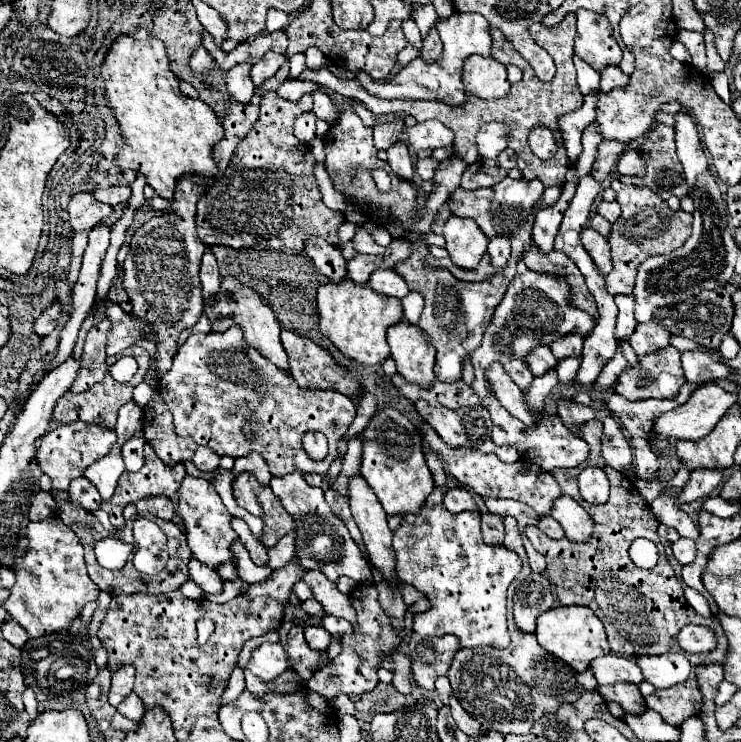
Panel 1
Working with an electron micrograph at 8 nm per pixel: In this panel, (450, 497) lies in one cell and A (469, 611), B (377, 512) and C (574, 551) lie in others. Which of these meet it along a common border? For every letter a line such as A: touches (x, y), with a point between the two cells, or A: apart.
A: touches (458, 512)
B: apart
C: apart

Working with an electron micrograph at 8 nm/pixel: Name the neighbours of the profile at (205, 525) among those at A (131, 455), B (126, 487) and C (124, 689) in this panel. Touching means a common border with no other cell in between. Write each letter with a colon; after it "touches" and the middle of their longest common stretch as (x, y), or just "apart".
A: apart
B: touches (181, 482)
C: apart

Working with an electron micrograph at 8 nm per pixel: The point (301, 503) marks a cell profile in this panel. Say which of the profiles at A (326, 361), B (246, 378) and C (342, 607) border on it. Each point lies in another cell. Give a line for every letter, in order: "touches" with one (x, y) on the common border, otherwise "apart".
A: apart
B: touches (288, 474)
C: touches (325, 573)

